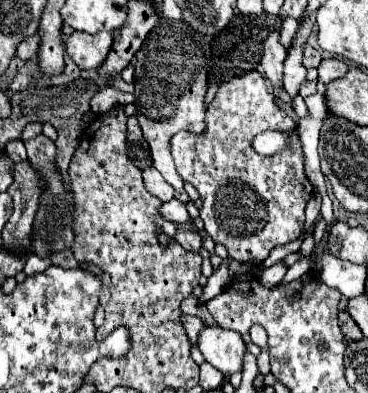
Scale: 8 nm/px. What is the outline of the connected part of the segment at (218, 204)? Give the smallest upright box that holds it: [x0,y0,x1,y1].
[172,71,314,263]

